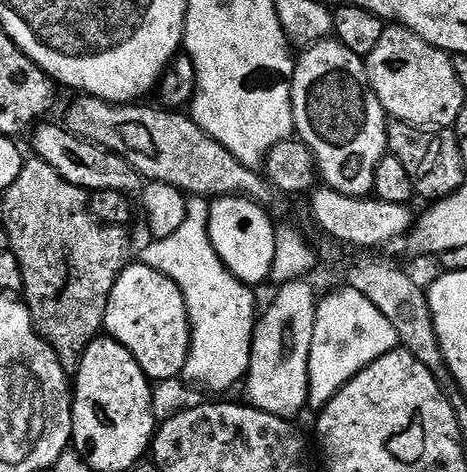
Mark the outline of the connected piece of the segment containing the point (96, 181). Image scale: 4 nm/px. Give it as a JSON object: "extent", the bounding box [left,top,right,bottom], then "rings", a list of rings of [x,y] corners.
{"extent":[34,124,141,195],"rings":[[[40,124],[34,130],[34,156],[40,161],[49,163],[49,167],[53,167],[53,171],[57,171],[57,175],[61,175],[61,179],[86,191],[108,189],[124,195],[132,195],[131,193],[138,191],[139,184],[141,184],[139,173],[132,165],[125,163],[125,159],[96,145],[94,141],[84,141],[83,138],[72,133],[70,128],[64,127],[62,124],[60,124],[61,126],[47,124]]]}

